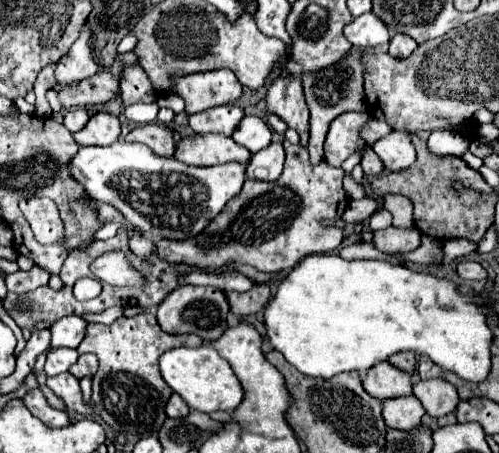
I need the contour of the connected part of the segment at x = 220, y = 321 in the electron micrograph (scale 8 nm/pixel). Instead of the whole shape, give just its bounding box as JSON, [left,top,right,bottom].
[158,285,228,343]

